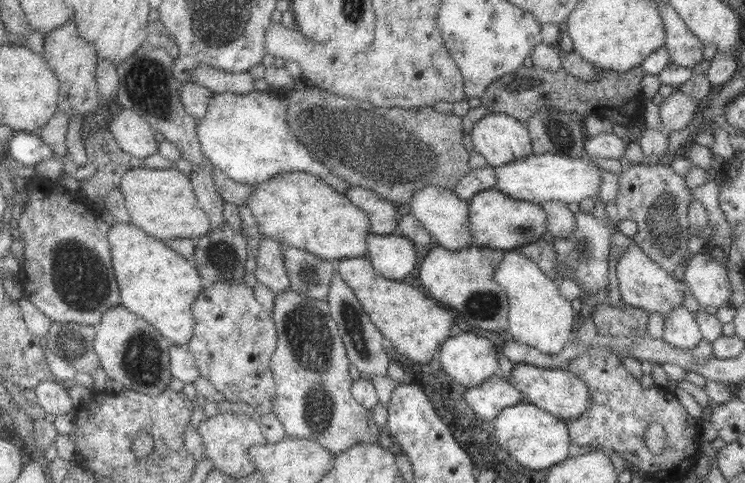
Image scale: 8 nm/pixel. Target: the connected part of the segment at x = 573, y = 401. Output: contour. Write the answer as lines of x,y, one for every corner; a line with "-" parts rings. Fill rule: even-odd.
520,363
514,366
512,373
505,379
523,394
525,402
530,402
561,419
577,420
593,403
587,384
568,370
540,368
532,364

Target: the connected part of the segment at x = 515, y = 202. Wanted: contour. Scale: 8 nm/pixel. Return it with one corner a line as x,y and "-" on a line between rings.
496,188
480,191
469,200
469,222
474,246
506,252
541,240
548,231
548,217
541,203
515,199

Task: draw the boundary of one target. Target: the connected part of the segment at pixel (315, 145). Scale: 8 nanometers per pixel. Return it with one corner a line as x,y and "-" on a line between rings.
322,87
314,90
294,89
286,102
290,109
290,122
299,139
302,139
319,159
337,175
353,186
379,192
388,200
410,204
412,195
427,186
440,186
454,190
458,181
474,170
470,164
470,151
463,145
466,133
463,117
454,113
441,113
438,108
381,107
370,101
343,97

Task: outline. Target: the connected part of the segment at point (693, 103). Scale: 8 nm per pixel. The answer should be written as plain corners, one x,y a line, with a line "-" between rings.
674,89
659,106
666,132
685,129
697,113
696,110
698,110
698,101
679,89

